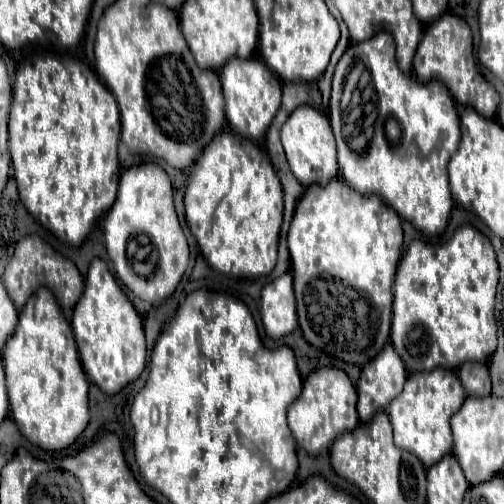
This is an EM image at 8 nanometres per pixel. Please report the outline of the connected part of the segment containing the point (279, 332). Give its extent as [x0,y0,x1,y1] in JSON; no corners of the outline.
[260,273,298,339]

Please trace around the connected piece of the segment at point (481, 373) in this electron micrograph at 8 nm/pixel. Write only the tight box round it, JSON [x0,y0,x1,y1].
[458,363,490,397]

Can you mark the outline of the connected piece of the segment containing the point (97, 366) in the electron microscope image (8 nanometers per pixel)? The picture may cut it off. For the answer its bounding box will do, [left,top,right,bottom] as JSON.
[72,259,146,395]

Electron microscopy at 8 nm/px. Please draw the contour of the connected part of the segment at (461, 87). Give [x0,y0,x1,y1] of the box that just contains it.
[414,13,500,119]

